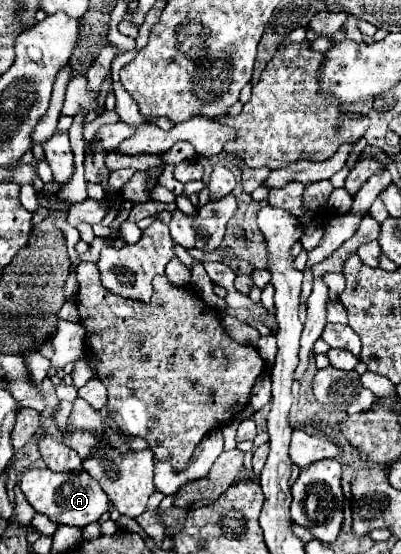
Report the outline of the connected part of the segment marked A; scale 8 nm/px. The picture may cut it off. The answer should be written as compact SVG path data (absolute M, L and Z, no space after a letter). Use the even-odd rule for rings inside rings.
M46 467L44 469L28 469L20 479L20 489L26 495L28 503L38 511L50 517L54 523L66 523L76 527L86 527L88 523L96 521L102 513L108 511L108 497L100 489L100 485L88 475L88 473L76 473L76 475L64 475L64 473L52 473Z

